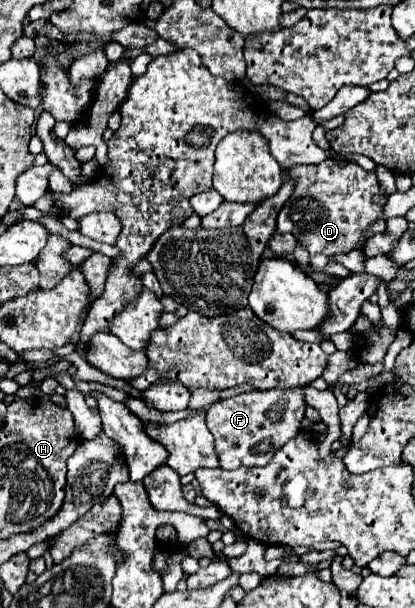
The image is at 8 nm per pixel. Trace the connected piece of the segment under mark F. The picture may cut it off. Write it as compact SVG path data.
M256 389L252 393L214 403L206 413L206 423L216 439L216 455L220 467L264 467L270 461L270 453L276 453L284 441L292 439L300 431L304 409L306 401L302 389Z

